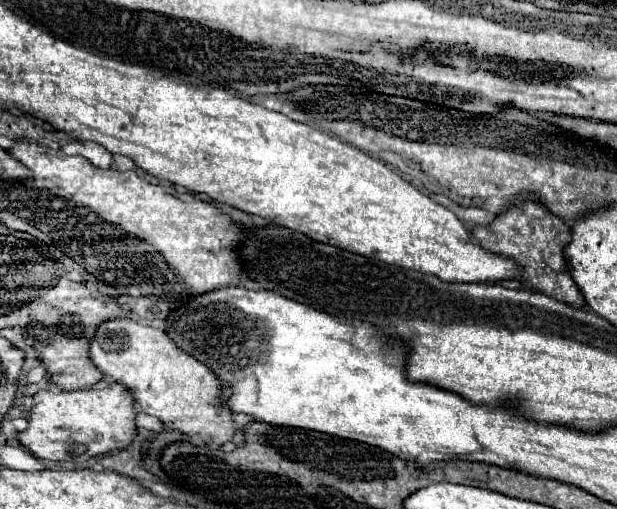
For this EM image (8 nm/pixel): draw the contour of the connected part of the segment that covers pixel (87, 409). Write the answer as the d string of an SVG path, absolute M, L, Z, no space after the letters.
M121 384L73 392L43 390L33 394L33 402L27 414L29 426L17 434L17 440L35 458L85 462L97 454L127 448L135 436L135 402Z

